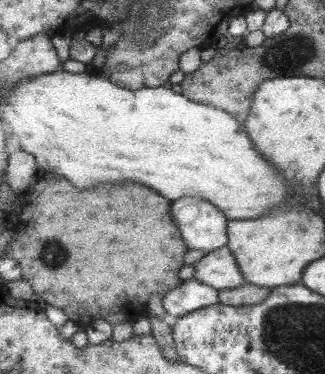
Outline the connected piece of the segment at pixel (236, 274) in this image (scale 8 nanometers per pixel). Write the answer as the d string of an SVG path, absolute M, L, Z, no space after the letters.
M227 246L207 253L194 266L195 274L192 278L218 290L236 289L246 283L240 265Z

